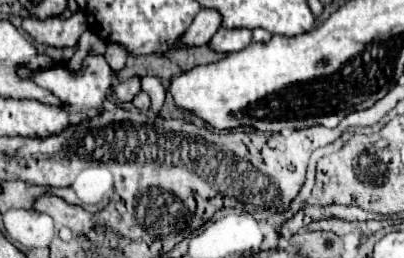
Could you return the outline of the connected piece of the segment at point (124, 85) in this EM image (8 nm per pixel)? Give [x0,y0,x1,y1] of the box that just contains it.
[115,78,141,104]

